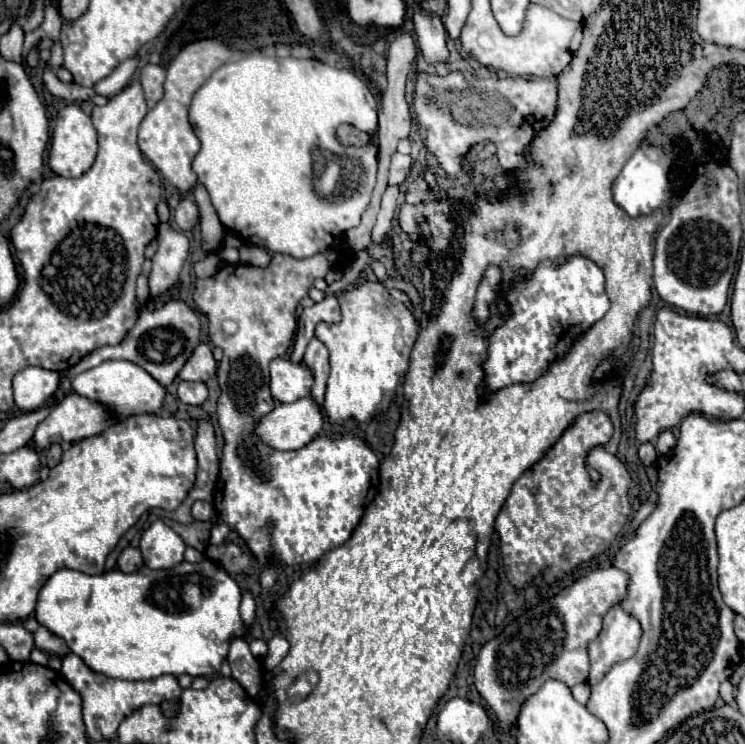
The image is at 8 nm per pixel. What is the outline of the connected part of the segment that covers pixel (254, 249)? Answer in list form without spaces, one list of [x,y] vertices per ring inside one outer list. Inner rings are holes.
[[[243,243],[239,247],[239,255],[241,255],[241,263],[245,265],[259,265],[259,267],[267,267],[269,261],[271,261],[271,255],[269,251],[257,247],[257,245],[249,245],[249,243]]]

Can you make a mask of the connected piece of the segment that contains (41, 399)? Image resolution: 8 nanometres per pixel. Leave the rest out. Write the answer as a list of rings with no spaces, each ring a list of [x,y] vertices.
[[[25,367],[13,377],[15,405],[21,411],[37,411],[45,407],[59,385],[59,373],[43,367]]]

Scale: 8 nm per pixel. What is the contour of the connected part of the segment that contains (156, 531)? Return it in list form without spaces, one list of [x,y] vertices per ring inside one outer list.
[[[155,521],[143,533],[139,549],[149,569],[173,569],[175,565],[183,563],[185,543],[163,521]]]

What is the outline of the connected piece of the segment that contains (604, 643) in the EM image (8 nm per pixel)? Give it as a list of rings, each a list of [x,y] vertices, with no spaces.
[[[619,605],[611,607],[603,617],[603,629],[599,637],[589,645],[589,685],[597,685],[615,663],[631,659],[635,655],[635,649],[639,647],[639,637],[639,621],[623,613]]]

